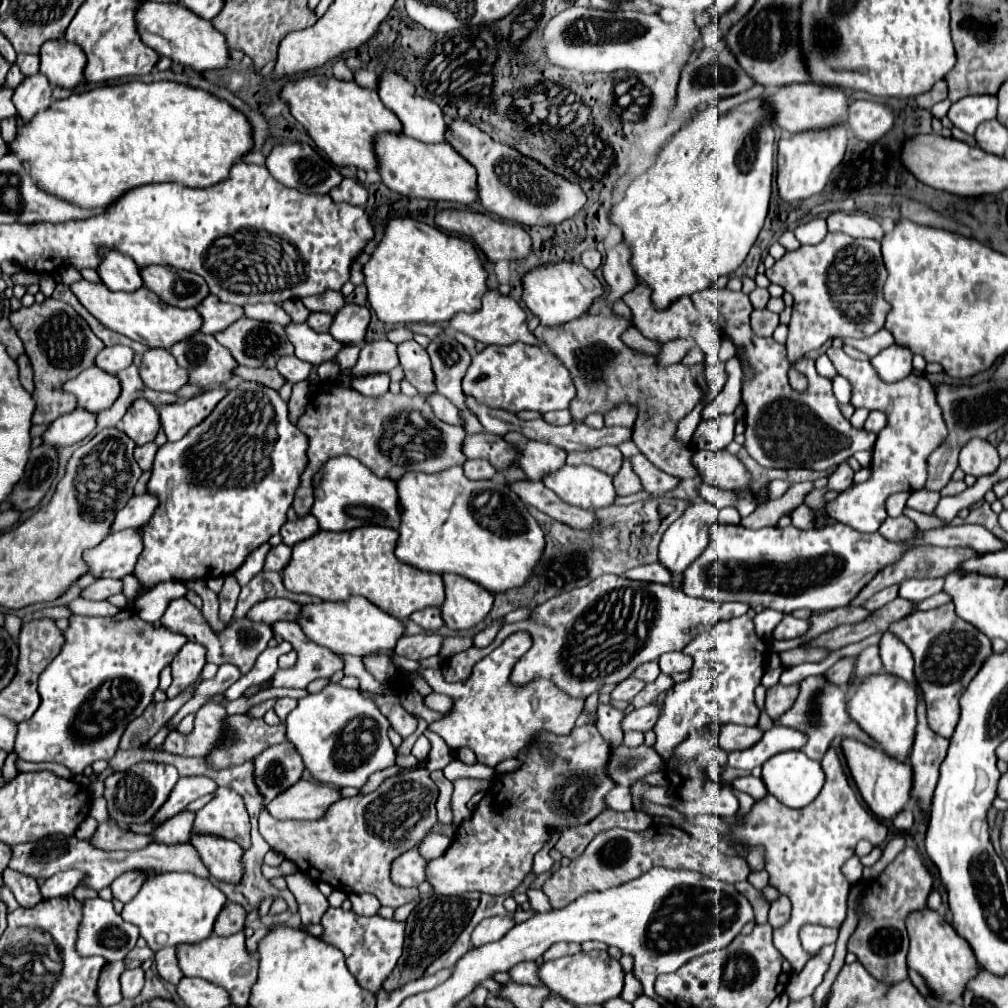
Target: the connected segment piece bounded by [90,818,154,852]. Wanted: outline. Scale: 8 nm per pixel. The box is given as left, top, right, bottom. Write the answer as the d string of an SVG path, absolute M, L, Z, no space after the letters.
M108 820L104 824L98 826L96 834L90 840L94 846L100 846L102 850L140 850L144 846L148 846L150 842L154 842L152 834L140 836L140 834L132 834L132 832L124 832L116 820Z

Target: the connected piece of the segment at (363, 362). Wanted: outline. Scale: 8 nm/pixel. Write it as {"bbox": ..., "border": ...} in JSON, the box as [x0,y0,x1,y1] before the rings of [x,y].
{"bbox":[352,340,398,376],"border":[[[390,340],[368,342],[360,350],[360,358],[352,368],[352,376],[356,374],[374,374],[374,372],[390,372],[398,366],[398,352],[396,344]]]}

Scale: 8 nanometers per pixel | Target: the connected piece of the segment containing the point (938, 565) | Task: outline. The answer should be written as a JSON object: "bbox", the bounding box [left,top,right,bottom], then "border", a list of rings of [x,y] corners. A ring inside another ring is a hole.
{"bbox":[850,546,978,606],"border":[[[938,546],[914,548],[908,554],[904,554],[904,558],[900,562],[880,570],[880,574],[876,574],[876,578],[872,578],[872,582],[860,590],[860,594],[850,602],[850,606],[864,606],[864,602],[868,598],[872,598],[876,592],[880,592],[882,588],[892,586],[892,584],[900,584],[900,582],[904,582],[908,578],[940,578],[940,576],[956,570],[962,562],[966,562],[966,560],[970,560],[974,556],[978,556],[976,550],[968,550],[968,548],[938,548]]]}

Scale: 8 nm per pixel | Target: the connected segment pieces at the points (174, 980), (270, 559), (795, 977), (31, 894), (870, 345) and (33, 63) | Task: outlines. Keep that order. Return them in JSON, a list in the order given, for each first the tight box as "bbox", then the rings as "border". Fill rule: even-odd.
[{"bbox":[156,946,182,986],"border":[[[172,946],[172,948],[164,948],[164,950],[156,952],[156,970],[158,970],[158,974],[160,974],[166,982],[178,986],[178,982],[182,980],[182,976],[180,976],[180,968],[176,966],[174,950],[176,950],[176,948]]]},{"bbox":[264,544,292,572],"border":[[[278,544],[278,546],[270,548],[270,552],[266,554],[264,570],[274,570],[274,572],[280,572],[280,570],[288,564],[290,554],[292,554],[292,548],[288,548],[286,544]]]},{"bbox":[786,944,834,1000],"border":[[[834,944],[824,946],[816,958],[812,958],[800,974],[792,974],[790,984],[786,986],[786,994],[790,1000],[802,1000],[806,996],[814,994],[814,988],[822,982],[824,972],[828,970],[828,964],[834,954]]]},{"bbox":[2,868,42,908],"border":[[[6,868],[2,872],[2,876],[4,876],[4,884],[14,892],[20,906],[32,908],[32,906],[40,904],[42,894],[40,894],[40,888],[34,878],[28,878],[24,874],[16,874],[16,870],[10,870],[10,868]]]},{"bbox":[844,328,894,358],"border":[[[882,328],[880,332],[876,332],[876,334],[874,334],[874,336],[870,336],[870,338],[844,339],[844,345],[849,345],[854,348],[858,348],[858,350],[862,350],[864,354],[868,354],[870,358],[872,358],[872,356],[876,356],[876,354],[878,354],[878,352],[880,352],[882,348],[890,346],[892,342],[894,342],[894,337],[888,330],[886,330],[886,328]],[[882,334],[886,334],[886,340],[882,340]]]},{"bbox":[16,54,40,76],"border":[[[18,54],[18,62],[16,62],[22,70],[24,76],[32,76],[40,70],[40,58],[34,54]]]}]

